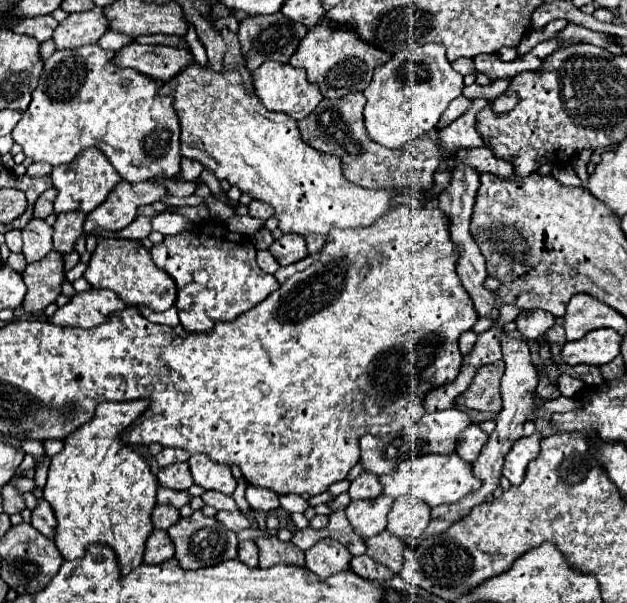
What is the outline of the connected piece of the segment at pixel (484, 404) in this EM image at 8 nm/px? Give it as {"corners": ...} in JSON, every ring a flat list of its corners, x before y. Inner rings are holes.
{"corners":[[496,361,480,367,470,387,456,399,456,405,476,411,498,413,502,409,502,399,500,399,502,373,504,373,504,361]]}

